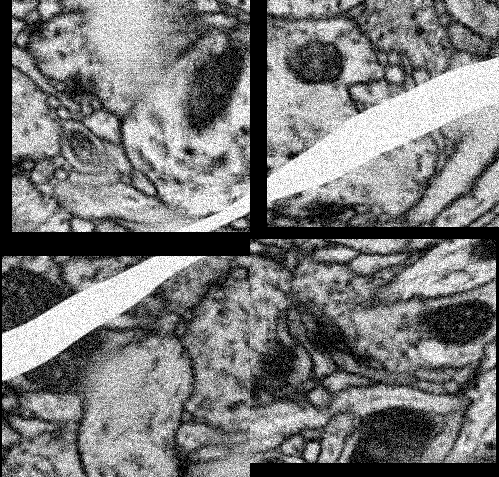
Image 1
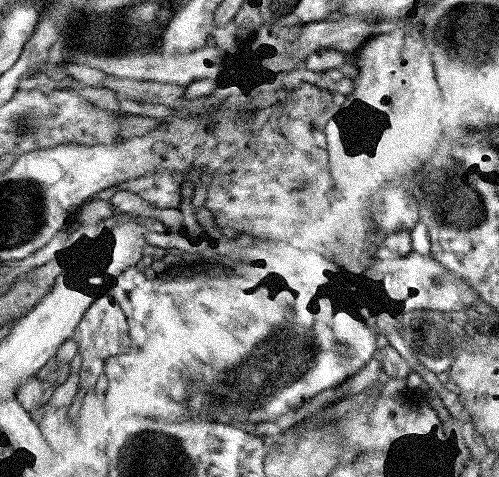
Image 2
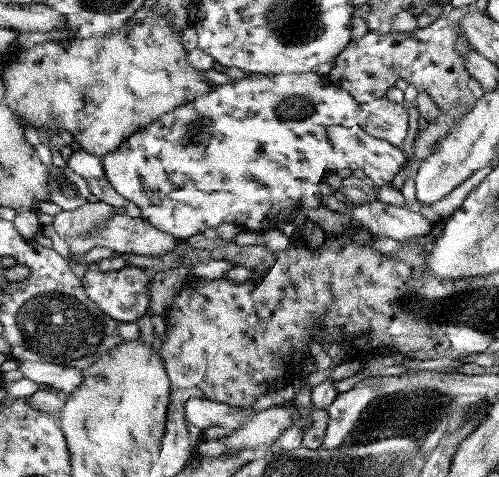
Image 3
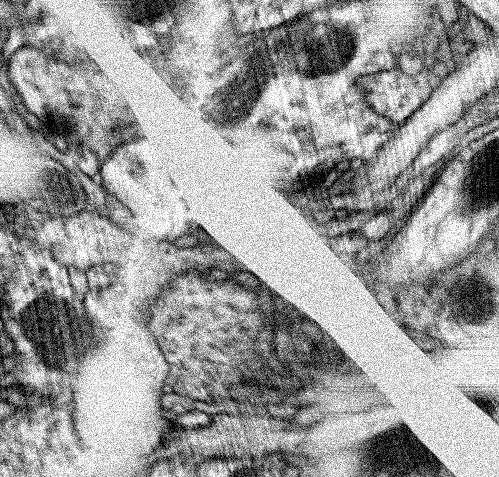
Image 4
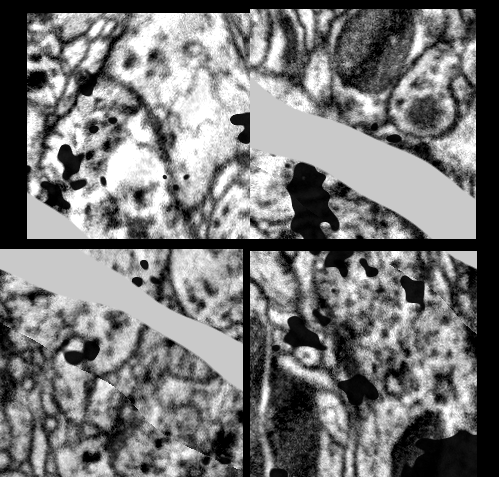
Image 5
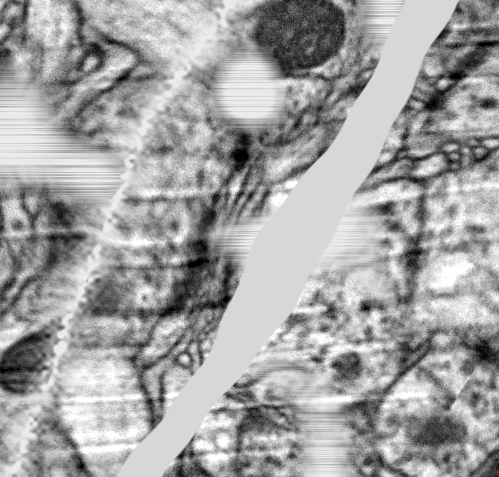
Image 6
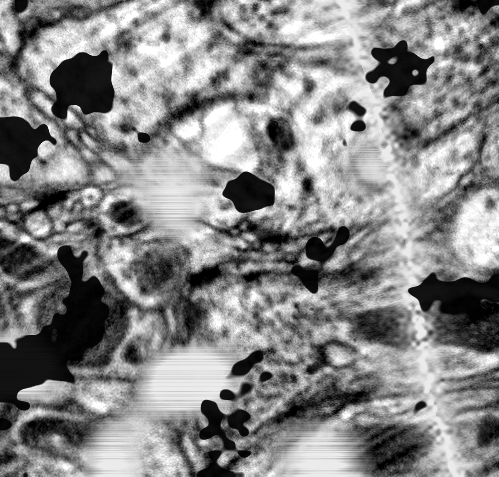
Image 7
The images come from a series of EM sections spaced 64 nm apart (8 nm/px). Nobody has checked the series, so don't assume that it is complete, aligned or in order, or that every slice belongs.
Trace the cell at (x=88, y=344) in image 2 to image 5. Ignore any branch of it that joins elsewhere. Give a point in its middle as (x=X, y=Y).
(x=105, y=402)

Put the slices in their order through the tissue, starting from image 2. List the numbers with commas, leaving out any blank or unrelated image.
2, 4, 1, 3, 6, 5, 7

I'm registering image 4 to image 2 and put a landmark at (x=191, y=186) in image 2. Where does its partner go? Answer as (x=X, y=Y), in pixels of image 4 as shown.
(x=279, y=309)

